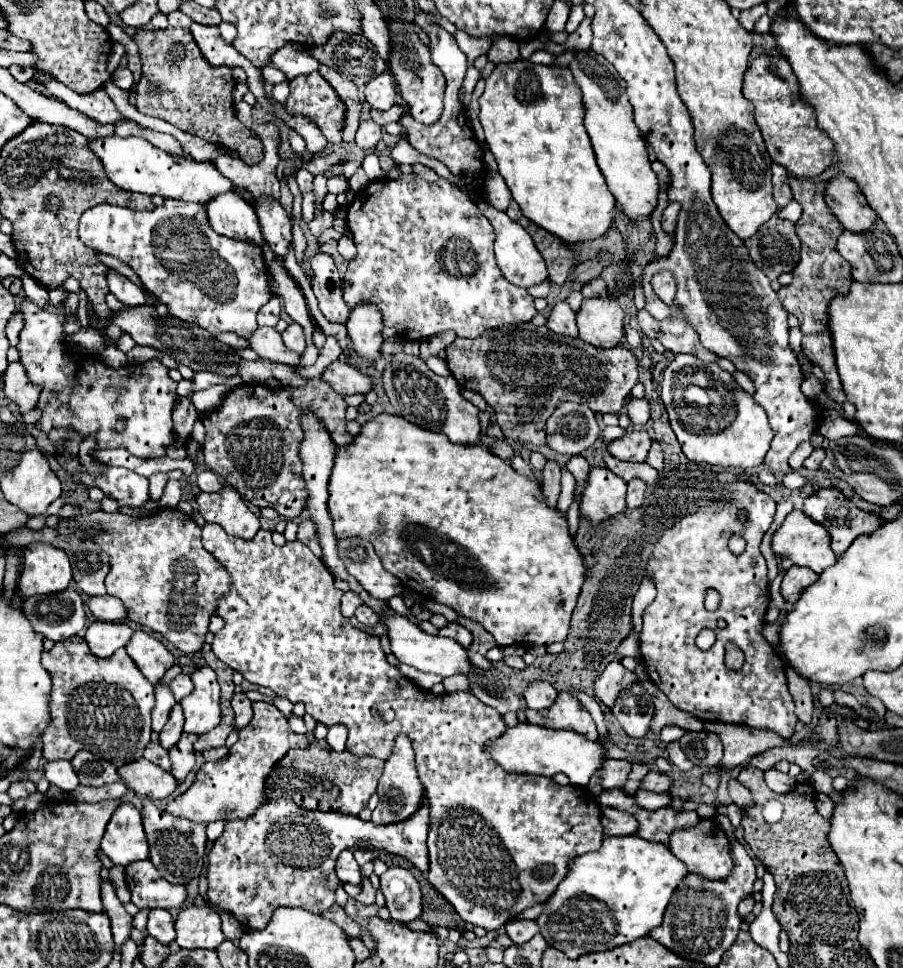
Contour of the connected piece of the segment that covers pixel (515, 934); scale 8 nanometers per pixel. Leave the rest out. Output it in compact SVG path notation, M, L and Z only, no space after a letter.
M516 919L506 925L506 933L514 943L526 943L530 941L536 933L540 933L540 927L536 921L530 919Z

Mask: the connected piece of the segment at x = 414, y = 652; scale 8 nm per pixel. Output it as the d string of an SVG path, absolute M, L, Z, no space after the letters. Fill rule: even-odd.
M398 613L386 615L384 625L388 627L392 653L396 655L396 659L400 663L412 665L412 667L416 667L416 669L420 669L424 673L434 673L434 675L440 675L440 677L452 677L452 675L458 675L458 673L468 675L468 673L472 673L476 669L476 665L468 659L468 651L462 645L458 645L456 641L446 639L446 637L428 635L422 629L418 629L412 621L408 621L406 617L402 617Z

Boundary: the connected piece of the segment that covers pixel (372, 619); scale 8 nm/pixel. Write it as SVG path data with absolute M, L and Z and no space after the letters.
M360 605L354 615L356 615L356 619L358 619L360 623L364 623L364 625L376 625L376 623L378 623L378 615L376 615L368 605Z

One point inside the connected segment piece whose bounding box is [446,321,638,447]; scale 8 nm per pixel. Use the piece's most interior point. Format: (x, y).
(523, 371)

